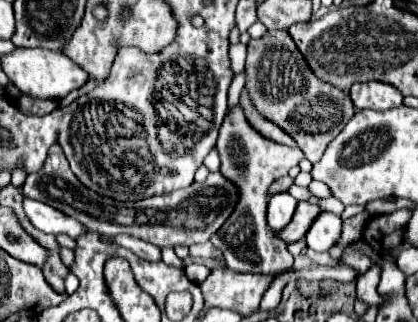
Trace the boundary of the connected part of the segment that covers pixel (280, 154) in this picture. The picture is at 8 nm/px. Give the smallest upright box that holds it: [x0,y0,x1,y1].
[210,105,304,275]

